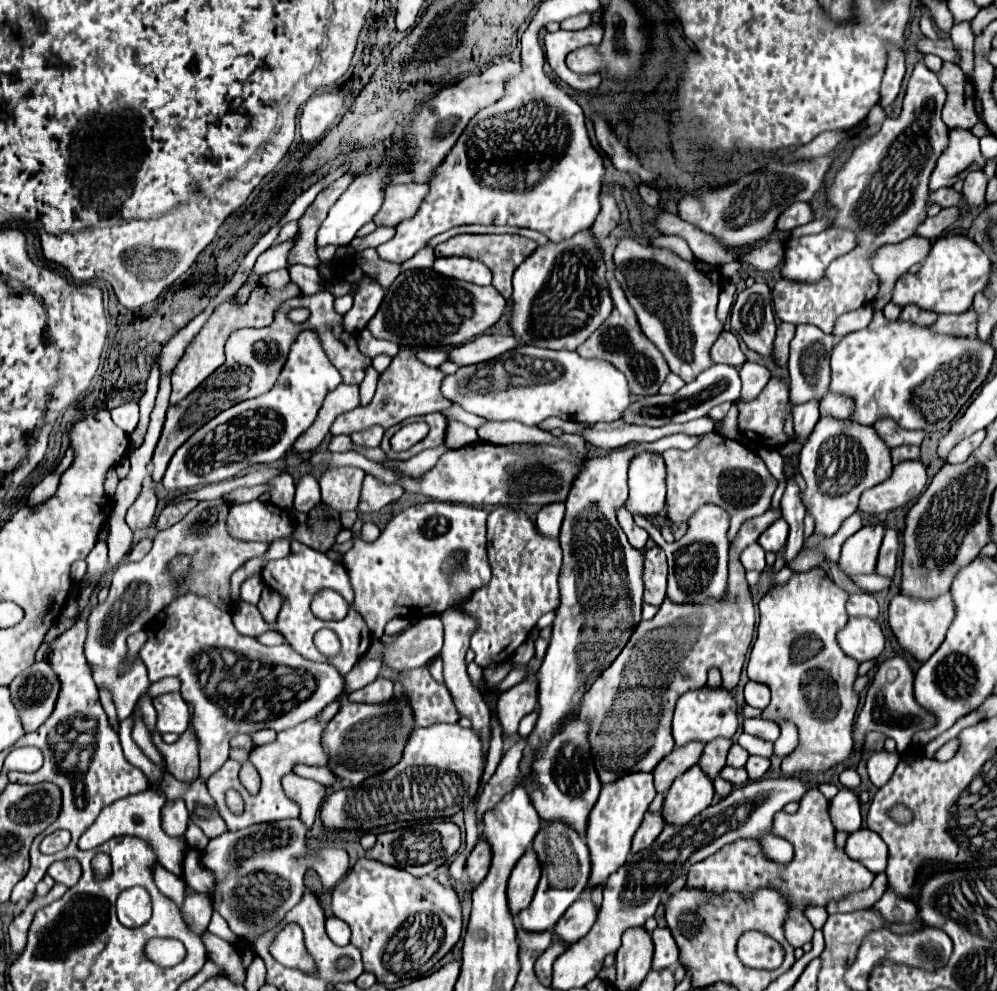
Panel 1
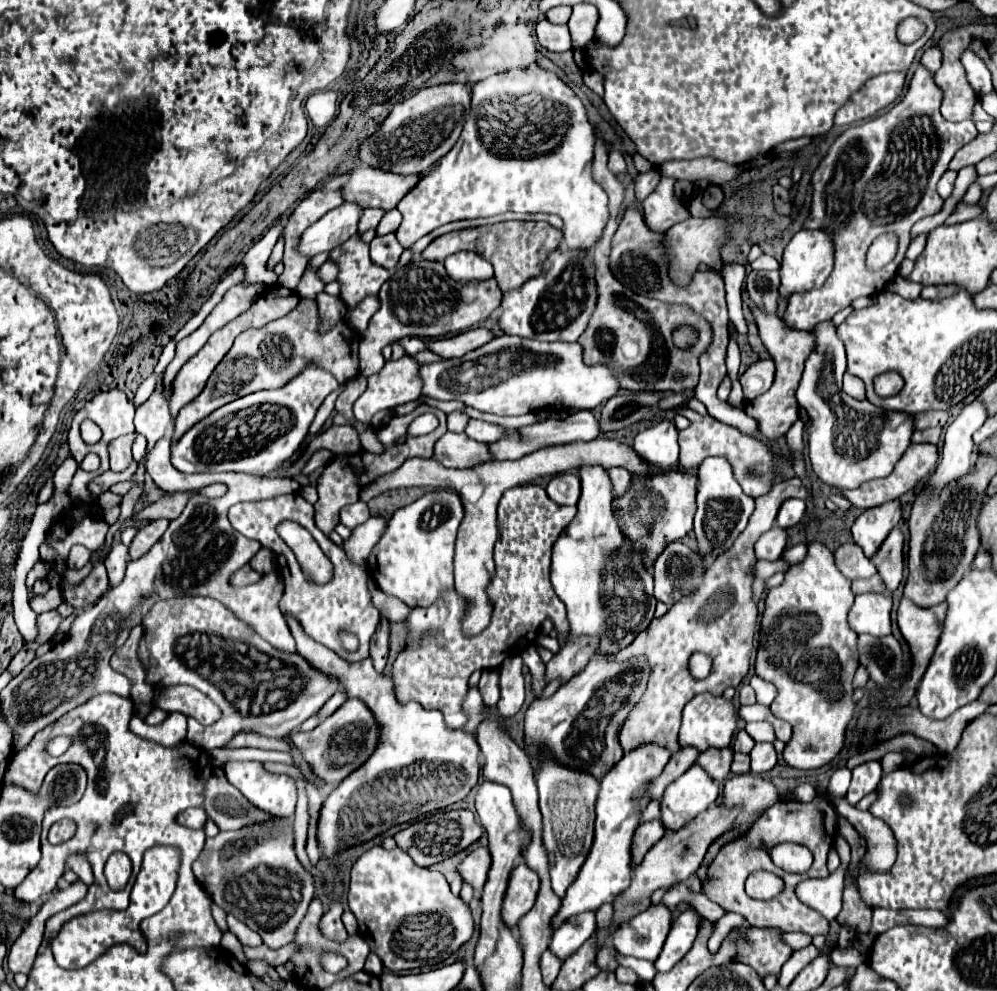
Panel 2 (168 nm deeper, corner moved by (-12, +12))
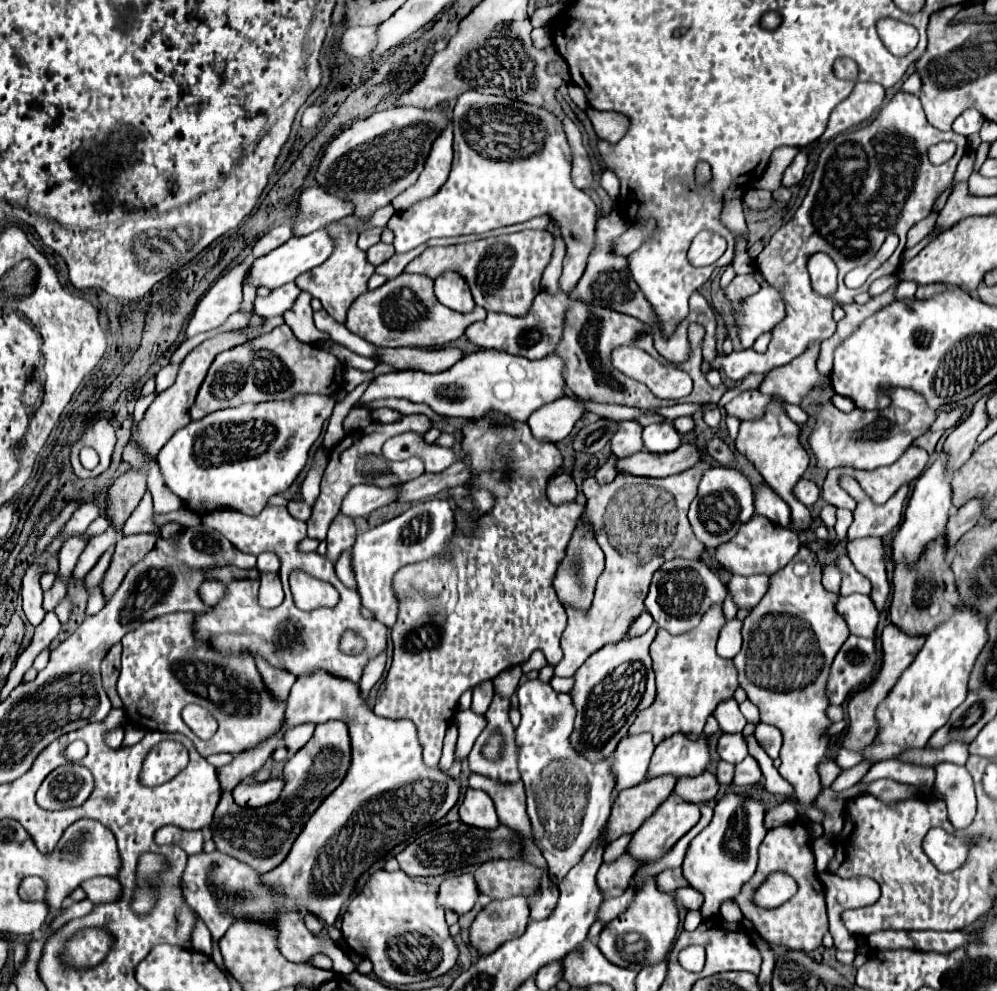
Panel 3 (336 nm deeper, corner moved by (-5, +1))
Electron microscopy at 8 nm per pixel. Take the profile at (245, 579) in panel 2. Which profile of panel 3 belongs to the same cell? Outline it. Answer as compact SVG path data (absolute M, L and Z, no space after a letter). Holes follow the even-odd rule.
M204 581L200 587L198 587L198 595L202 599L204 605L212 607L214 603L218 603L224 595L224 585L222 583L216 583L216 581Z

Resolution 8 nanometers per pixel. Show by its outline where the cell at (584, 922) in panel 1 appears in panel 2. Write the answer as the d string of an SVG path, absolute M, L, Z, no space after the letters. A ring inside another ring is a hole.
M583 912L579 916L573 916L571 920L565 920L551 938L551 952L565 960L571 956L593 932L595 932L595 914L597 912Z

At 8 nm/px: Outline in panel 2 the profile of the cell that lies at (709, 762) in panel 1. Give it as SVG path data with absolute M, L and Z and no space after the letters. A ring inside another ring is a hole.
M707 748L707 752L699 754L697 764L701 764L715 782L723 782L731 774L729 770L731 760L733 760L731 748Z

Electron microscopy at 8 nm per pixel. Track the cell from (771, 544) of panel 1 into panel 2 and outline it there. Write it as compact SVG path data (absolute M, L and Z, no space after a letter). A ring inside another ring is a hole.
M787 500L781 508L779 508L779 514L777 514L777 526L787 530L795 524L799 524L805 516L805 502L803 500Z

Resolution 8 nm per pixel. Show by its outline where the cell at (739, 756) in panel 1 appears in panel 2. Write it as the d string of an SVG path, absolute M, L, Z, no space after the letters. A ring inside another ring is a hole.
M739 730L739 732L735 734L735 740L733 740L733 750L735 750L735 752L749 754L753 746L755 746L755 740L753 740L745 730Z

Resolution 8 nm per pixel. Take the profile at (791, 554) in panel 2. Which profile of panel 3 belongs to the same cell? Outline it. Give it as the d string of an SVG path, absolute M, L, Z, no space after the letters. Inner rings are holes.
M734 575L728 581L728 593L738 609L752 609L768 591L770 577L740 577Z

